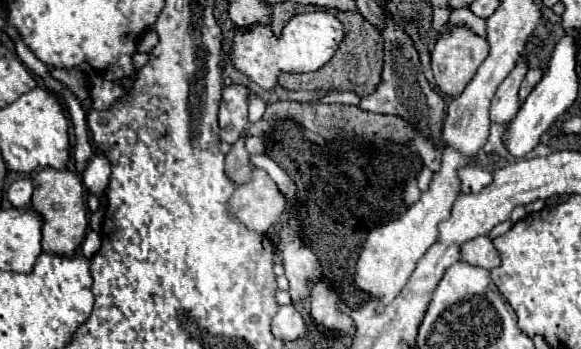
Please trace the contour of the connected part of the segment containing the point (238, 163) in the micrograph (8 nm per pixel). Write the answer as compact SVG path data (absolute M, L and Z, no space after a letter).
M243 138L231 148L231 152L225 156L225 174L235 184L247 184L251 180L249 170L249 154L243 148Z

